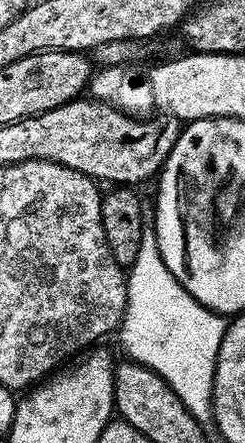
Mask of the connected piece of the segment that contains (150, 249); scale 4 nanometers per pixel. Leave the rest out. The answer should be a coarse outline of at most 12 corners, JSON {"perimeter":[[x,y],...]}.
{"perimeter":[[157,234],[128,266],[128,356],[203,426],[227,324],[167,271]]}

